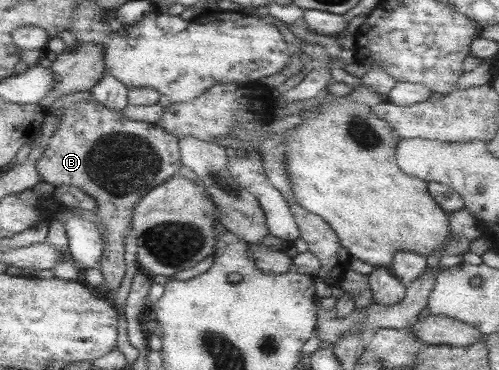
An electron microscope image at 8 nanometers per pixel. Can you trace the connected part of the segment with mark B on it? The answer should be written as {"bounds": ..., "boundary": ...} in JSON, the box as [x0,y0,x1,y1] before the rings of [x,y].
{"bounds":[35,97,180,302],"boundary":[[[92,97],[88,101],[75,103],[70,107],[58,108],[58,110],[46,110],[45,118],[55,115],[59,118],[55,131],[51,137],[41,158],[35,161],[35,168],[45,184],[56,187],[58,184],[68,184],[82,190],[87,196],[95,200],[95,216],[97,217],[98,229],[102,238],[102,253],[98,258],[96,268],[103,275],[104,285],[107,288],[108,297],[105,300],[111,302],[113,294],[119,287],[119,282],[125,272],[123,263],[123,247],[127,226],[130,224],[132,210],[139,199],[155,186],[159,186],[169,177],[177,174],[180,166],[177,139],[163,130],[160,126],[147,122],[135,122],[119,114],[117,110],[109,110],[101,106]]]}

